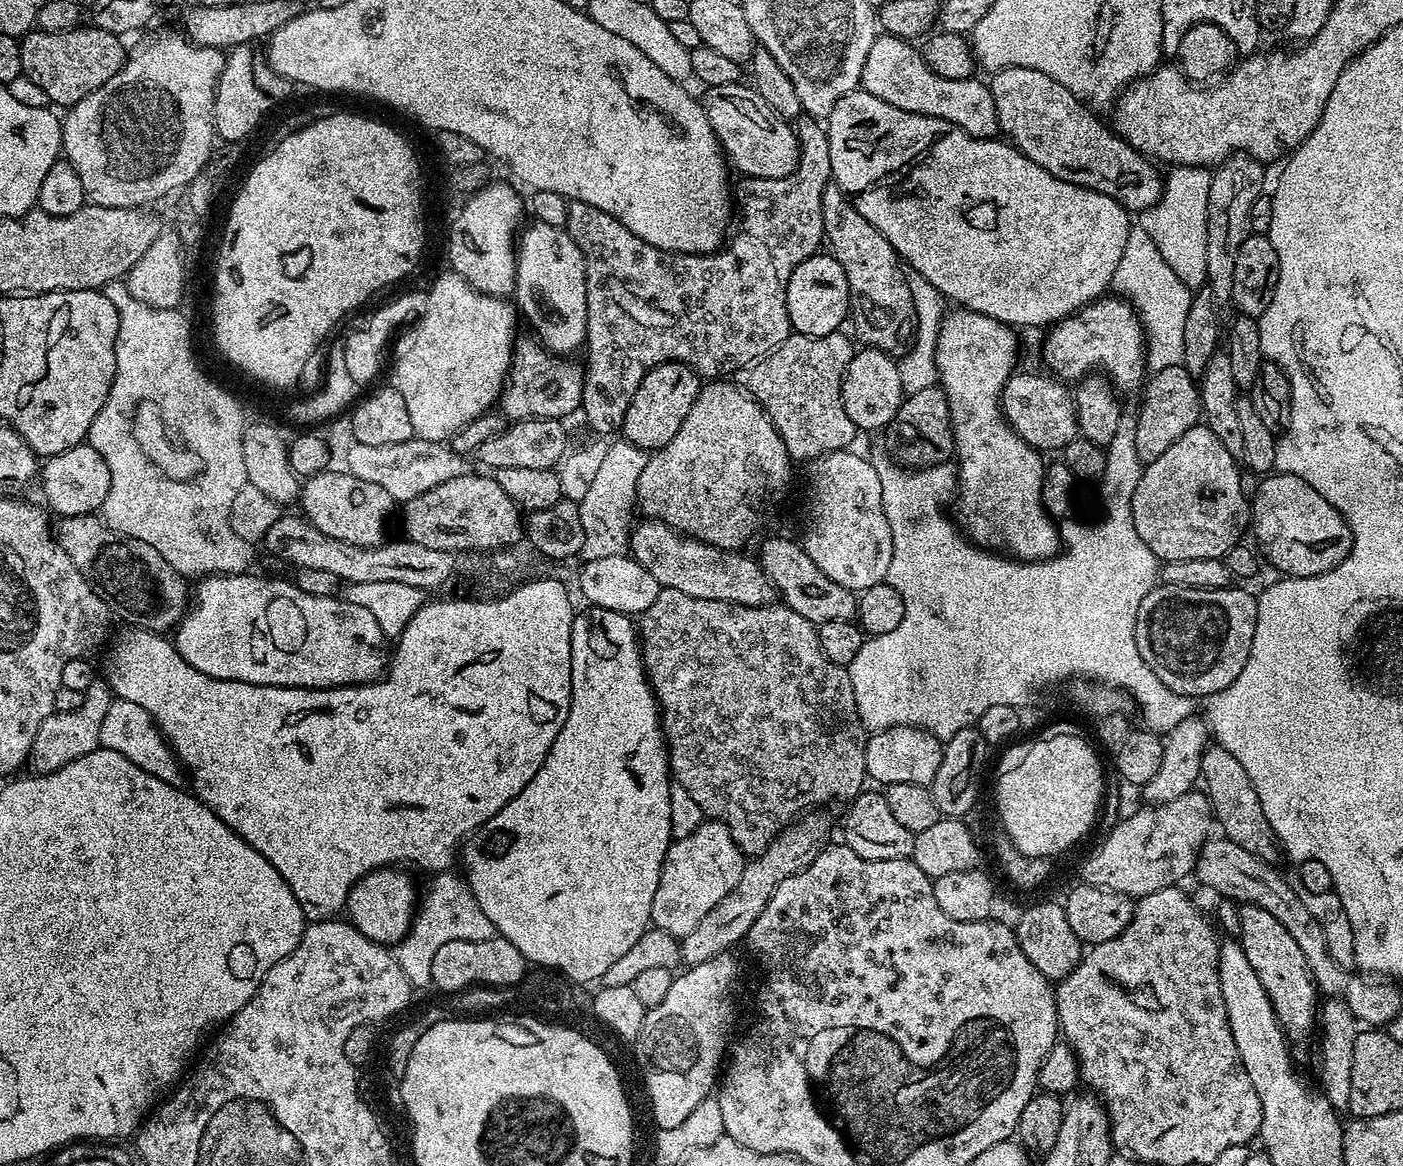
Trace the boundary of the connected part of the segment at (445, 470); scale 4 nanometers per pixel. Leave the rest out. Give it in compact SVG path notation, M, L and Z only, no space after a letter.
M413 438L406 442L394 442L390 446L362 446L355 442L349 445L344 456L349 474L362 478L362 482L382 486L394 502L418 498L418 494L426 494L426 490L434 490L434 486L442 486L442 482L450 482L450 478L458 478L469 471L469 461L459 456L447 443L438 440Z

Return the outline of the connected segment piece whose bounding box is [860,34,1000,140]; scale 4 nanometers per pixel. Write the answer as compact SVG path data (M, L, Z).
M887 34L877 35L874 46L870 46L870 54L866 54L860 82L863 91L882 98L882 102L890 102L890 106L898 106L903 112L954 122L974 138L991 140L997 135L1000 123L994 110L991 87L979 78L947 80L934 74L934 70L926 66L921 49L909 41Z

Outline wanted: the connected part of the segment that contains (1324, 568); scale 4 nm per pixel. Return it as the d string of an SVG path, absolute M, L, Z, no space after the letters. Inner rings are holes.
M1276 472L1263 477L1264 480L1256 488L1256 493L1250 496L1250 532L1256 535L1255 547L1259 555L1269 560L1280 572L1285 572L1285 577L1317 576L1334 570L1348 557L1352 549L1352 531L1342 518L1342 514L1314 486L1306 486L1302 478L1294 478L1285 472Z

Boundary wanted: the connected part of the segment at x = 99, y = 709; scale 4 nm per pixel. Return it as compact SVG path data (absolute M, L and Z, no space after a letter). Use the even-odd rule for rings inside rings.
M97 682L89 686L84 693L82 706L73 712L56 712L48 716L42 726L38 726L38 734L34 738L34 746L30 757L30 768L33 773L56 772L62 766L74 762L74 758L82 758L100 747L100 731L102 718L106 718L106 710L110 710L114 693L107 683Z

